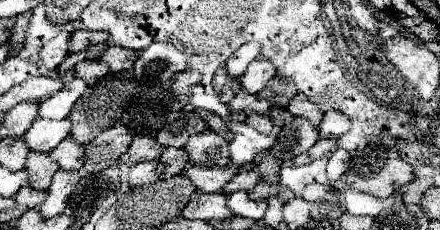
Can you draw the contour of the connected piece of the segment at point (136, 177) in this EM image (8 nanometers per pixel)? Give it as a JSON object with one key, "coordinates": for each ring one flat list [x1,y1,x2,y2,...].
{"coordinates":[[152,160,152,162,142,162,142,164,136,164,130,168,130,174,128,174,128,182,132,186,138,186,138,184,150,184,150,182,156,182,160,180,160,174,162,174,162,164]]}

